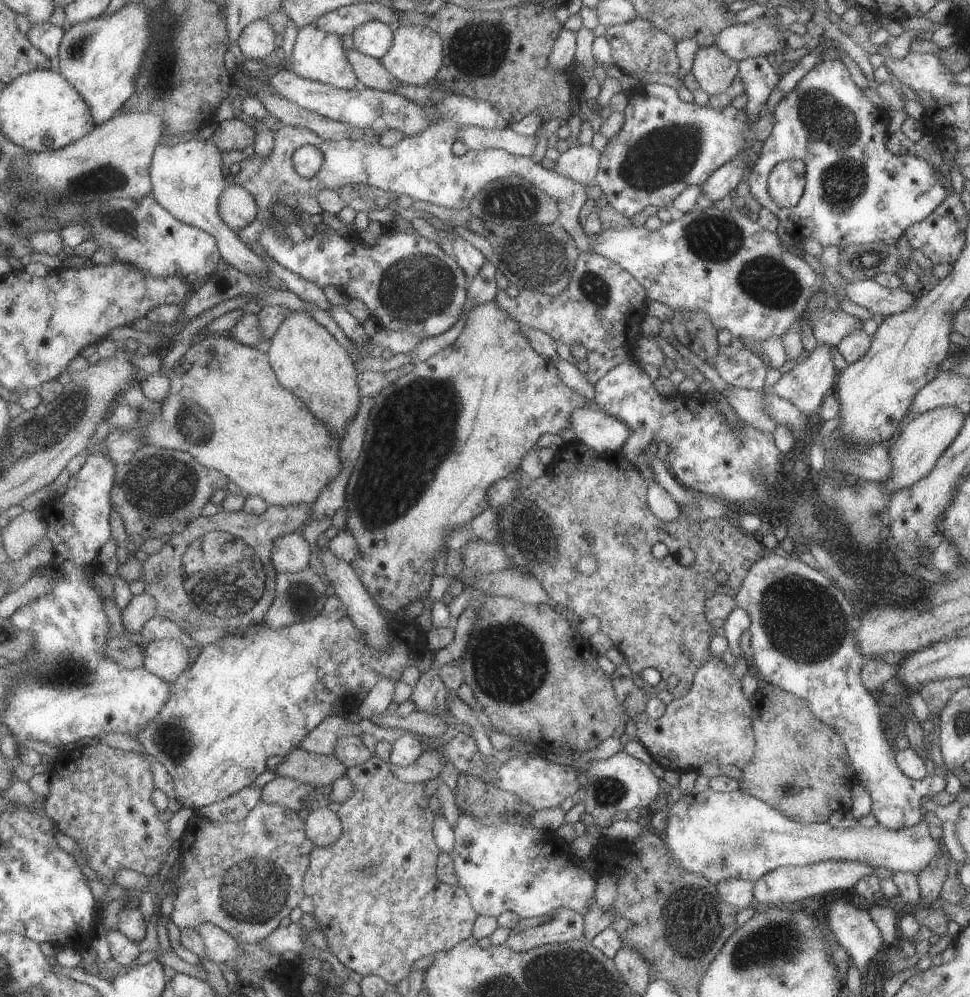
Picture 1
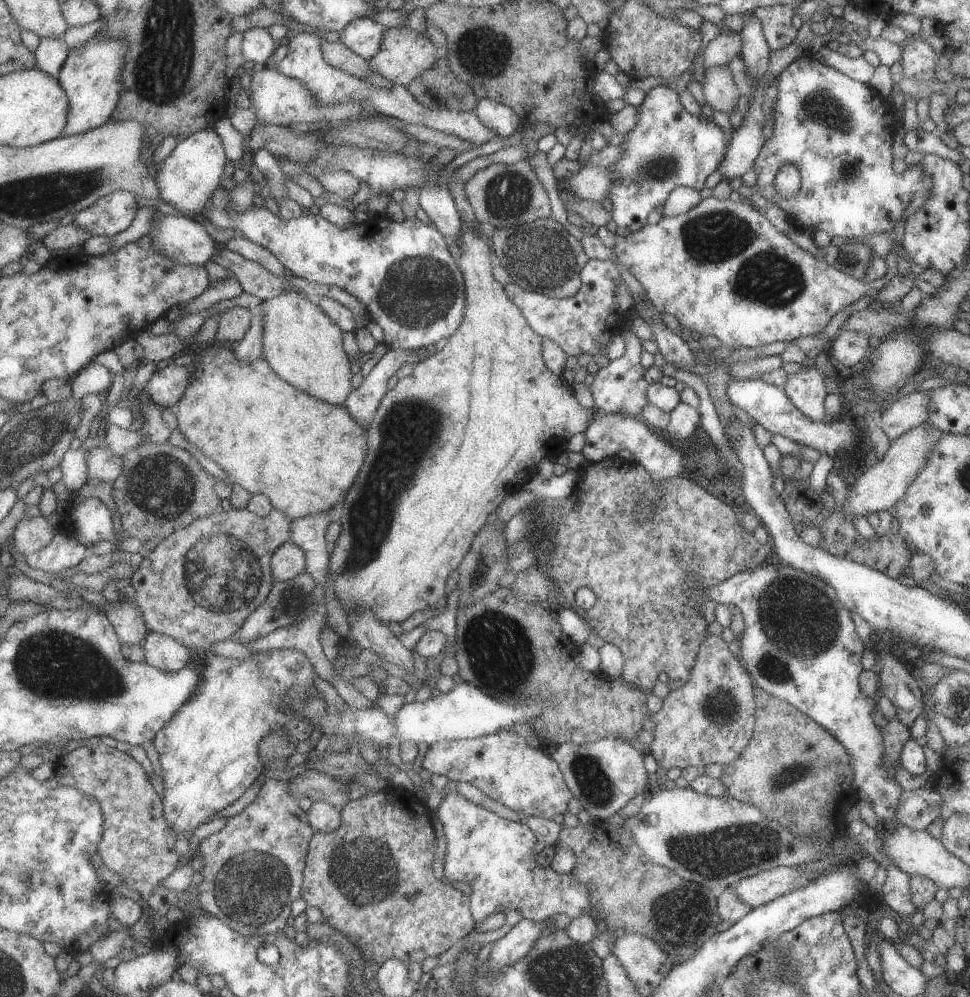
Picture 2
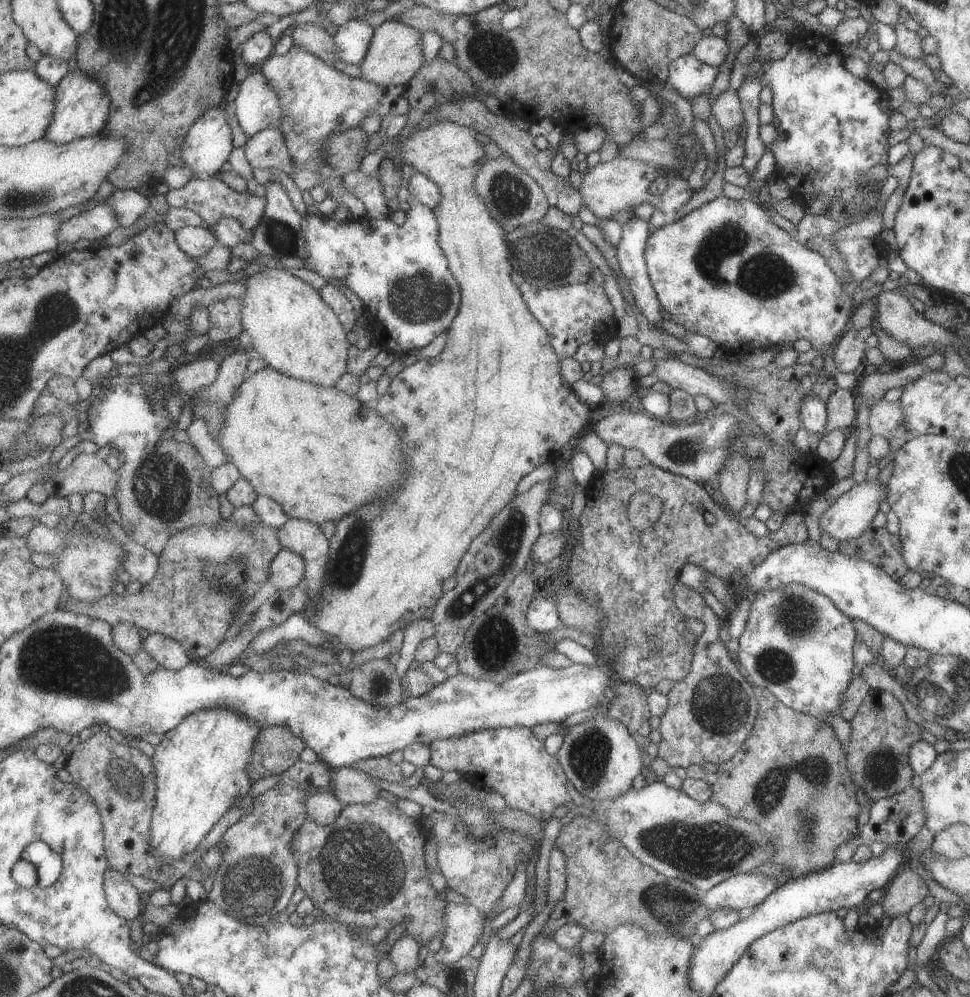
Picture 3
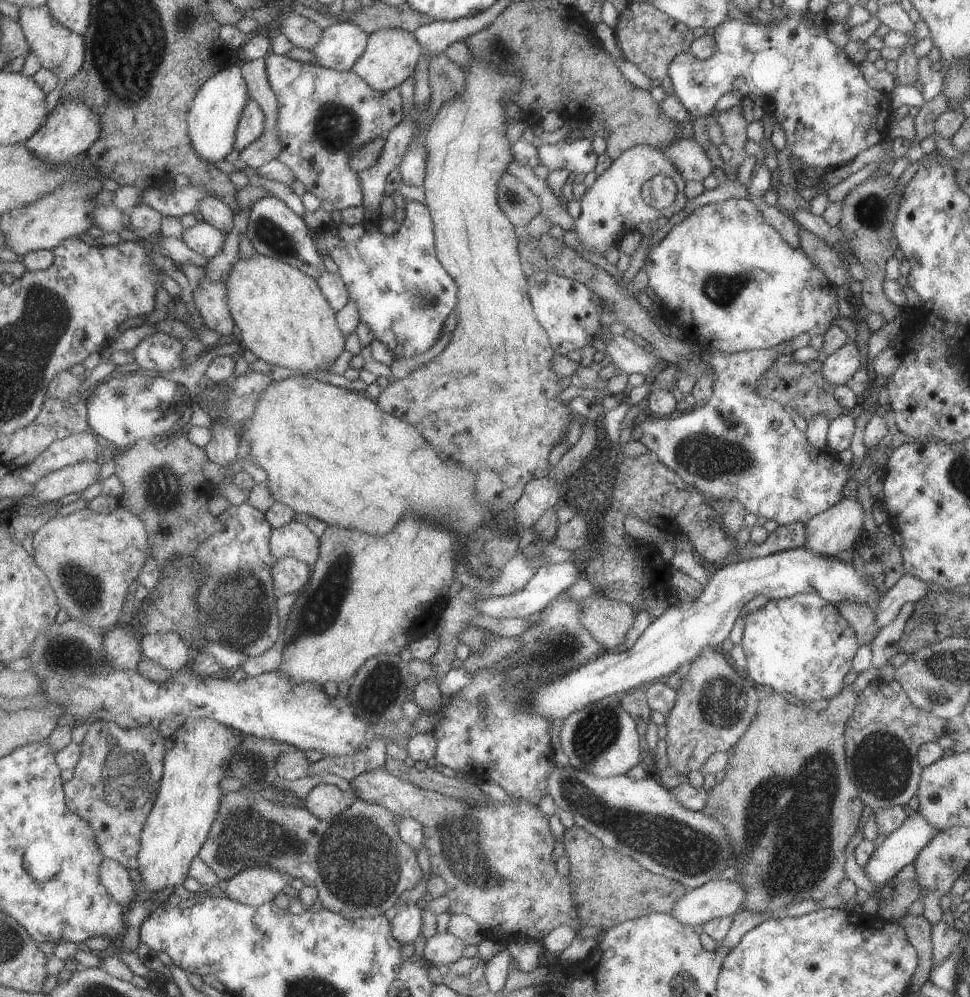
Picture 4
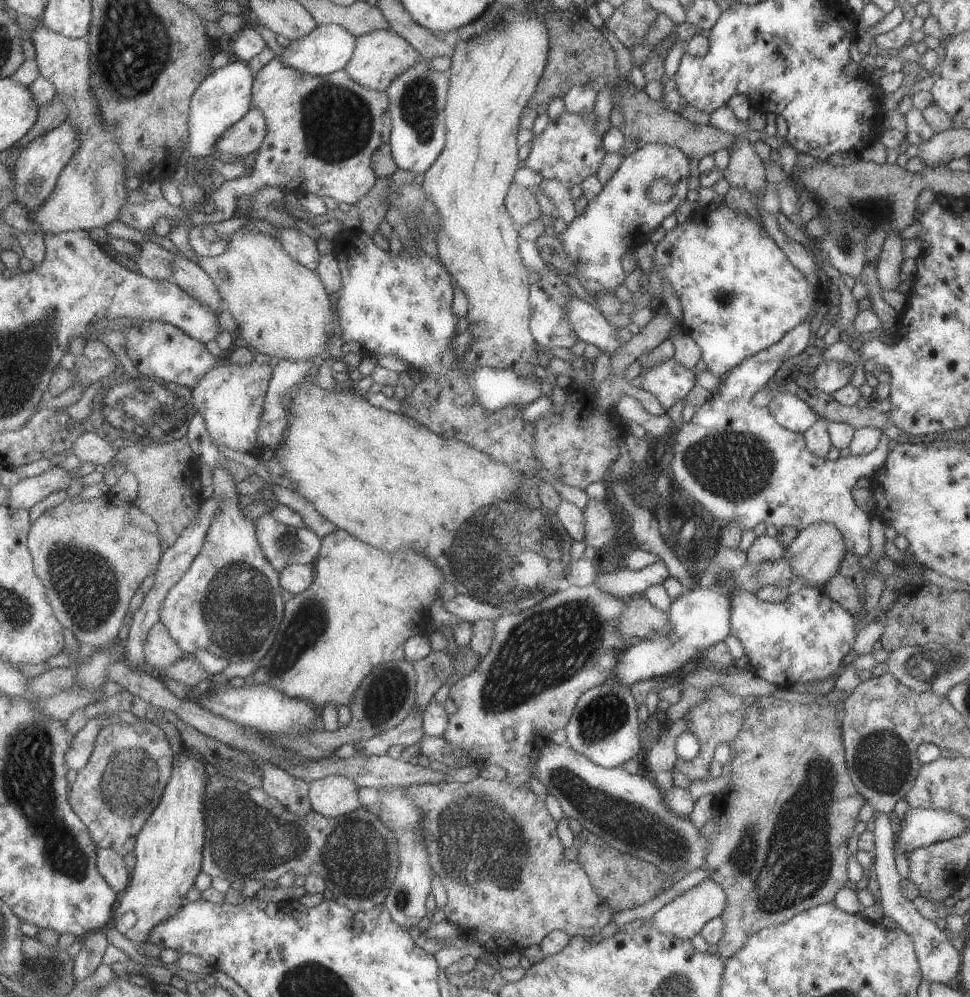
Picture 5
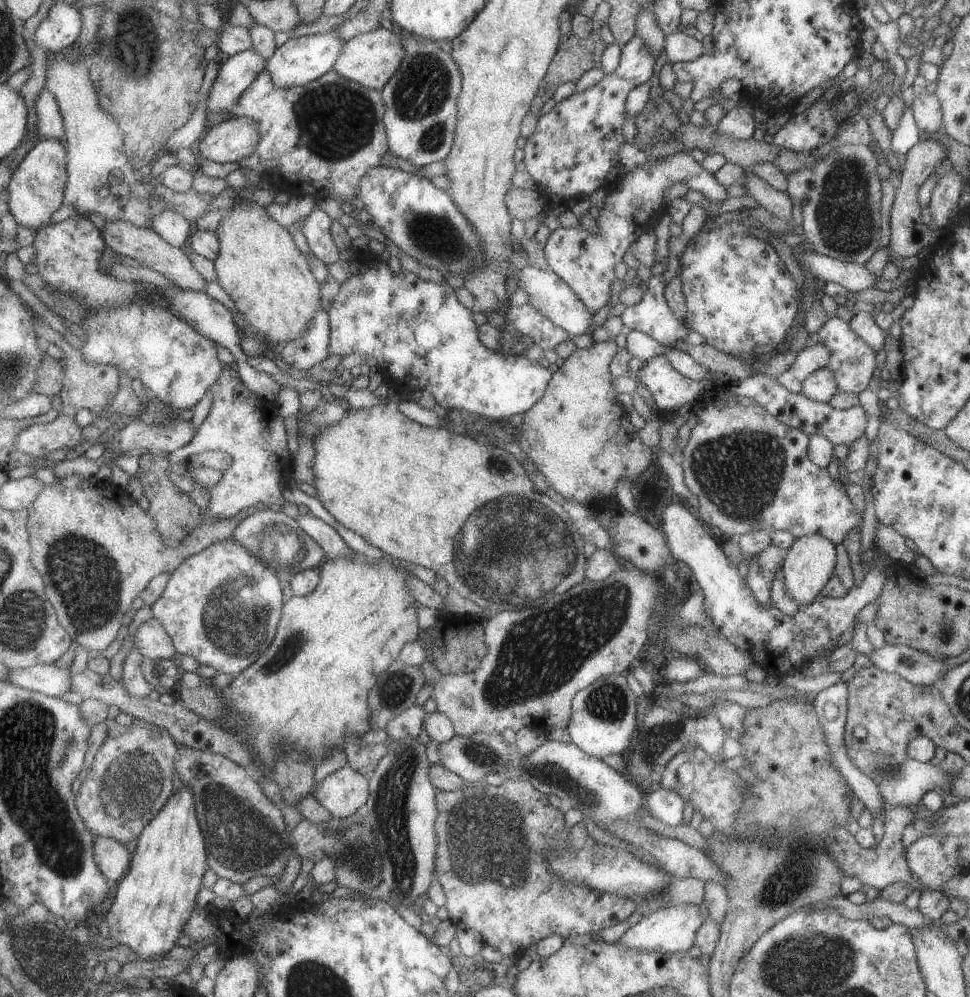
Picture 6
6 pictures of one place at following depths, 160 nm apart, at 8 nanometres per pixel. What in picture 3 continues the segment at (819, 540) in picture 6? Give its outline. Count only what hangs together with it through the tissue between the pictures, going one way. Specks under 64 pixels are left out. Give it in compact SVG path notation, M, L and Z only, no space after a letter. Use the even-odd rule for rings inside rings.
M863 480L843 492L819 517L819 530L835 542L859 537L870 527L879 502L886 499L887 486L878 480Z

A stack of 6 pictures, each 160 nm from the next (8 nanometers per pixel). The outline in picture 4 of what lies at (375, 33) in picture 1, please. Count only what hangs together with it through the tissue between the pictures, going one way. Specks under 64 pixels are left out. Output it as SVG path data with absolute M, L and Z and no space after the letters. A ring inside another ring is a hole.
M341 21L323 30L323 39L313 48L313 63L339 72L349 72L366 52L370 36L357 24Z

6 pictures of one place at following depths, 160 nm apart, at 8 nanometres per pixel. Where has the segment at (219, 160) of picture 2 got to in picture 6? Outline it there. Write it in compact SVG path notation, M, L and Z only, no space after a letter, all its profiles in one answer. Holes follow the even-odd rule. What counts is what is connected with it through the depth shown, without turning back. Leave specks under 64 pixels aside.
M254 48L229 57L209 89L205 111L206 127L226 122L225 110L239 104L239 98L265 70L265 58Z

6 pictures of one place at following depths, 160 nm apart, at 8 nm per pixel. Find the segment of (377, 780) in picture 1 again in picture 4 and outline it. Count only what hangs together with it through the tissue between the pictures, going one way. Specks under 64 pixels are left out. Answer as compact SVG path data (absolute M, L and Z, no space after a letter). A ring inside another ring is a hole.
M243 788L223 796L215 820L200 858L213 870L221 883L245 871L245 868L271 867L283 874L300 879L306 886L317 886L322 907L341 914L349 920L372 918L389 914L397 901L421 880L419 864L411 846L403 844L397 834L395 814L382 805L358 799L342 814L330 820L321 820L307 808L285 806L277 802L255 797Z

